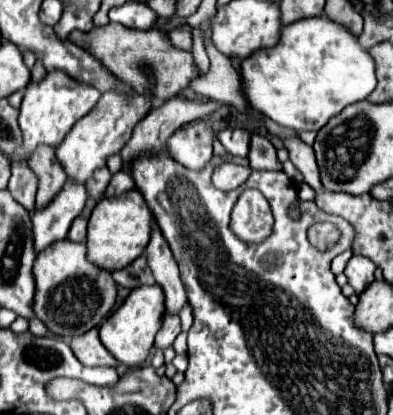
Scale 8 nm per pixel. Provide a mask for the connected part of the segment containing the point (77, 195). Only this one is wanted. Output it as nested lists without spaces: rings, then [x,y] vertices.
[[[65,183],[63,191],[57,195],[51,207],[33,213],[33,247],[35,253],[43,251],[55,241],[67,237],[71,221],[85,207],[87,191],[83,187],[75,187],[75,183]]]

